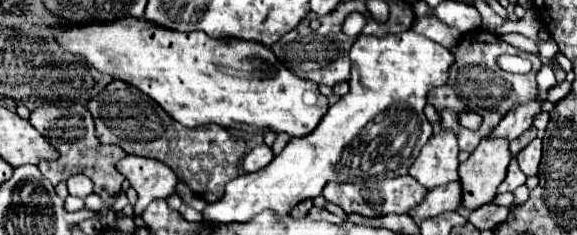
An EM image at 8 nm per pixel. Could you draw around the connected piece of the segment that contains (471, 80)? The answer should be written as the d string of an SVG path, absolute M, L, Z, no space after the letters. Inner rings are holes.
M474 30L462 36L462 40L452 48L454 54L454 64L450 66L450 78L444 86L434 88L432 92L428 92L428 102L440 112L442 116L442 130L452 130L458 138L458 146L460 150L466 152L474 152L476 146L480 144L482 138L488 136L488 132L492 132L496 128L496 124L502 120L502 116L518 104L528 104L532 100L538 98L538 84L536 84L536 72L542 66L542 62L538 60L538 56L534 54L526 54L506 42L502 42L496 34L488 32L488 30ZM500 54L516 54L516 56L524 56L532 62L532 70L528 74L508 74L504 72L496 58ZM460 112L478 112L482 116L482 126L478 130L468 130L458 122Z

